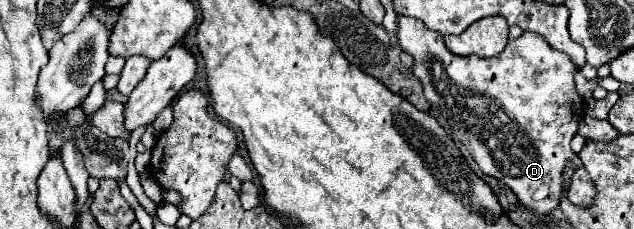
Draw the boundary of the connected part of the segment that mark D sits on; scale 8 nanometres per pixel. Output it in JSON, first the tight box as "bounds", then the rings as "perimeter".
{"bounds":[397,17,597,213],"perimeter":[[[399,17],[399,33],[397,39],[403,51],[409,51],[415,57],[413,73],[421,79],[425,89],[425,99],[449,121],[457,139],[467,147],[477,165],[485,175],[491,175],[503,181],[527,209],[535,209],[537,213],[549,213],[559,205],[563,191],[563,167],[565,163],[575,165],[575,175],[571,179],[571,187],[567,197],[573,205],[587,209],[597,189],[587,175],[581,159],[571,149],[571,139],[577,133],[579,121],[585,117],[585,101],[579,97],[575,89],[575,65],[565,53],[559,53],[543,41],[537,33],[525,31],[521,37],[509,41],[509,45],[493,59],[483,59],[475,55],[455,55],[445,47],[445,41],[439,33],[429,31],[421,21],[411,17]]]}

